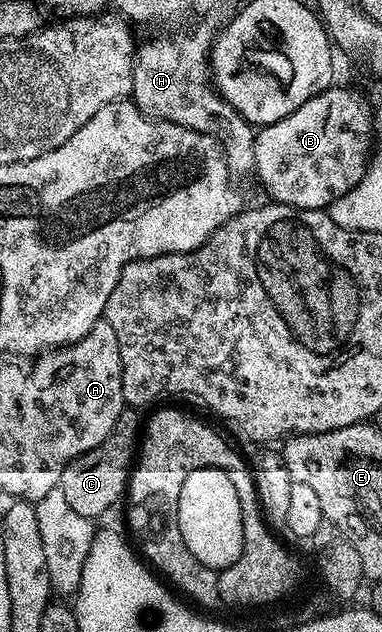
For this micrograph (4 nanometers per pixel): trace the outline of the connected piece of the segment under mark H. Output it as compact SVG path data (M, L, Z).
M195 28L192 32L167 32L135 49L131 73L133 103L153 120L164 120L189 130L213 136L223 148L227 170L232 177L251 176L255 170L256 129L219 91L211 79L209 53L213 32Z

